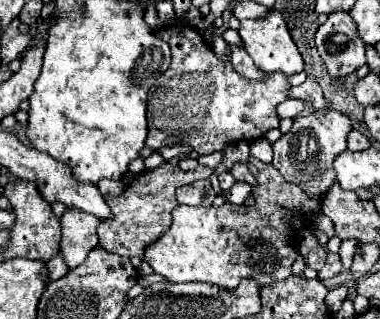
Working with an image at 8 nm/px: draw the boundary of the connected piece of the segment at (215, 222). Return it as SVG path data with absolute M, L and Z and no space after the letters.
M249 157L249 162L259 170L255 176L257 184L253 186L253 192L251 192L255 200L253 208L245 204L233 206L229 202L225 202L219 208L217 206L209 206L209 208L177 206L173 210L173 224L167 230L167 234L163 234L155 244L145 248L143 260L153 268L155 274L165 276L169 282L207 282L227 290L237 288L241 278L253 278L263 288L291 276L291 266L299 256L297 244L295 244L295 234L299 232L293 228L293 222L305 224L307 218L311 222L317 208L323 202L323 194L309 196L307 192L297 188L297 184L289 184L285 178L281 178L281 174L273 168L273 164L265 164L253 157Z

